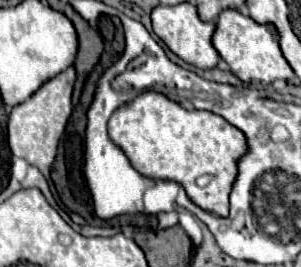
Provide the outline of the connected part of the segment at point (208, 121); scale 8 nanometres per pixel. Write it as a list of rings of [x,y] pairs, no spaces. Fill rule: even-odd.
[[[144,92],[144,94],[140,94],[134,102],[126,104],[126,106],[120,106],[120,108],[110,116],[110,132],[108,132],[108,136],[110,136],[110,140],[126,154],[126,158],[130,160],[130,164],[132,164],[134,170],[138,170],[140,174],[144,174],[144,176],[148,176],[148,178],[152,178],[152,180],[172,180],[172,182],[178,182],[180,186],[184,186],[188,198],[190,198],[196,206],[200,206],[202,210],[206,210],[206,212],[210,212],[210,214],[214,214],[214,216],[220,216],[220,218],[226,218],[226,216],[228,216],[228,194],[230,194],[232,184],[234,184],[234,180],[236,180],[236,160],[246,152],[246,138],[244,138],[244,134],[242,134],[238,128],[234,128],[232,124],[228,124],[222,116],[216,116],[216,114],[206,112],[206,110],[184,110],[180,104],[172,102],[172,100],[166,98],[164,94],[158,94],[158,92]],[[202,178],[206,178],[204,182],[208,182],[208,184],[202,186],[202,184],[200,184]]]

